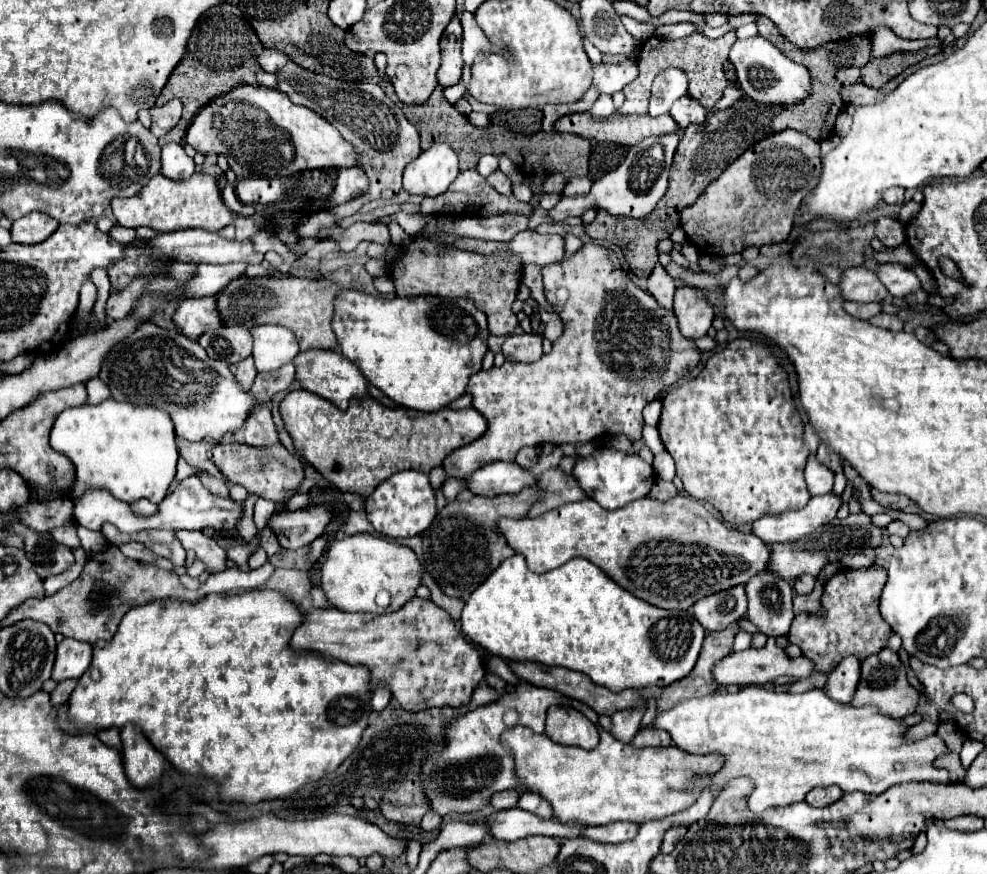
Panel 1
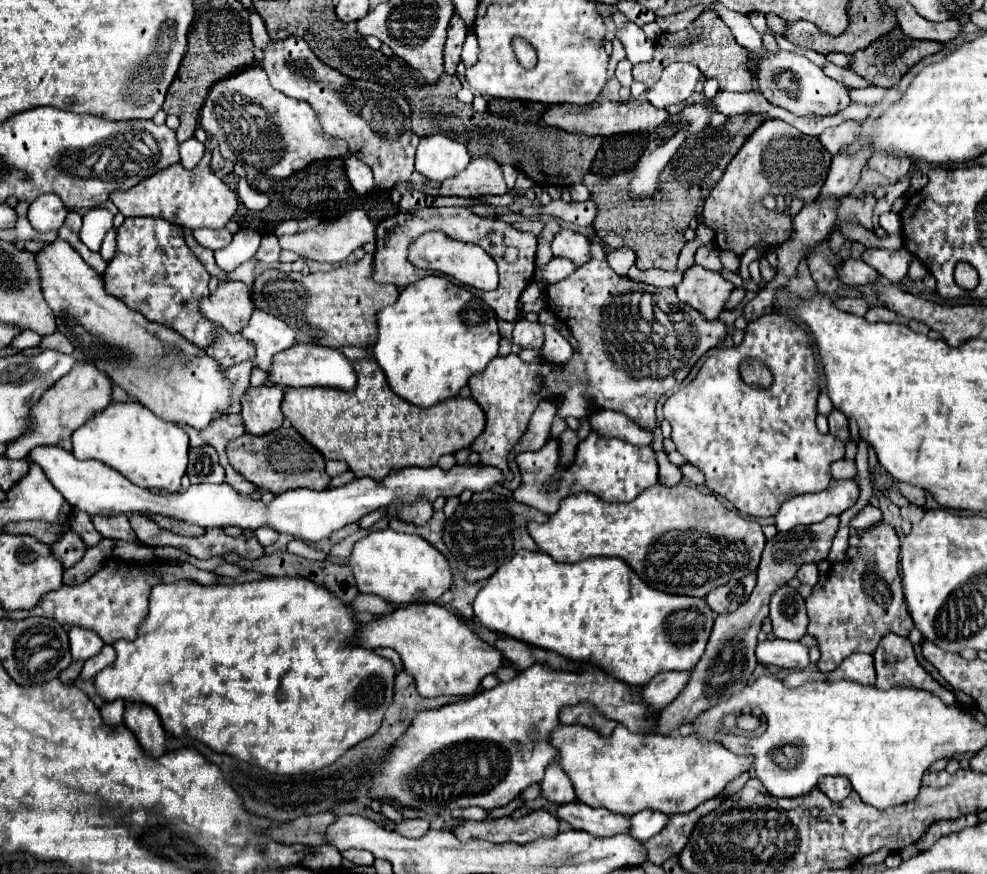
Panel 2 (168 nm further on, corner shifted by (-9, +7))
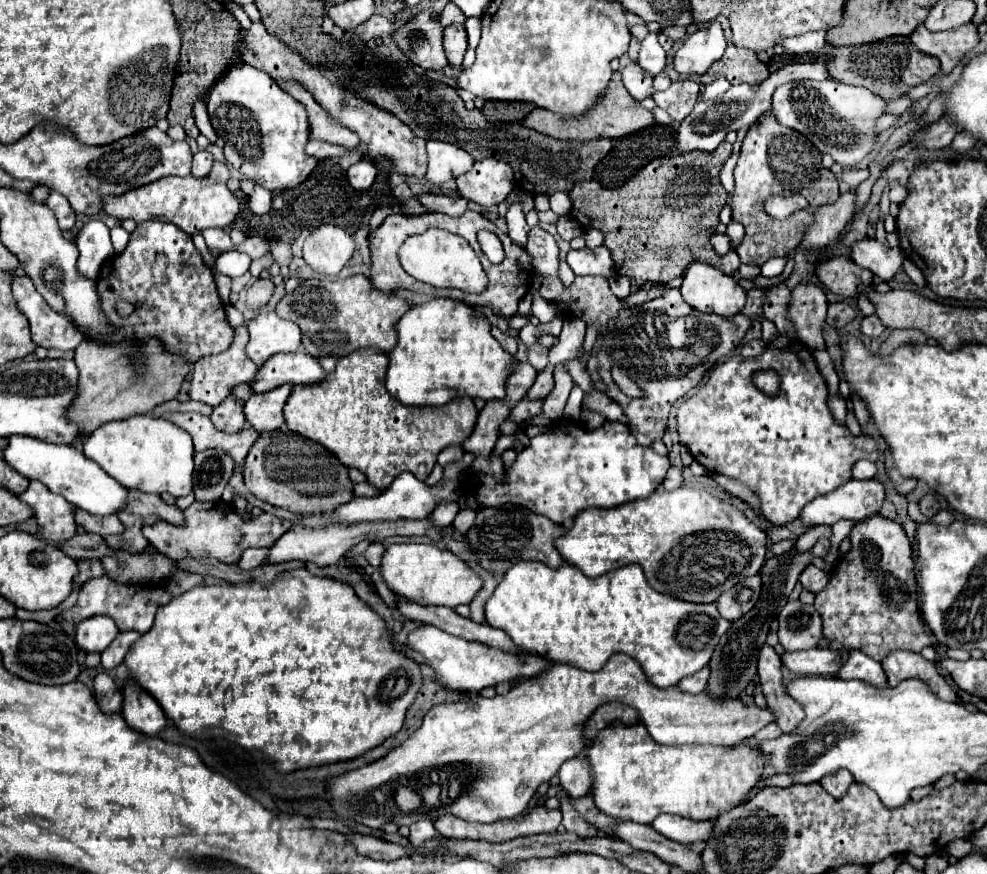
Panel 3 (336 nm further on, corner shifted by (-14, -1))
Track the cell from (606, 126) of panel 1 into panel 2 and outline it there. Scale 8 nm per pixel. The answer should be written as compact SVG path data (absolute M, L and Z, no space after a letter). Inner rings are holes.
M610 78L606 82L606 86L602 88L602 92L598 94L594 104L588 106L576 106L576 104L554 104L548 106L546 112L542 114L542 122L546 126L554 126L554 128L562 128L566 132L582 132L582 134L598 134L598 136L614 136L614 134L622 134L622 132L652 132L656 126L660 126L666 118L668 112L666 110L658 110L654 108L648 100L624 100L620 102L618 90L622 86L618 84L616 78Z

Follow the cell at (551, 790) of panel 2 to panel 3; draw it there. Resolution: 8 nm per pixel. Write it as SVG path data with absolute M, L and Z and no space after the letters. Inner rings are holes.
M571 758L559 768L559 786L571 798L583 798L589 792L591 776L587 776L587 760L585 758Z

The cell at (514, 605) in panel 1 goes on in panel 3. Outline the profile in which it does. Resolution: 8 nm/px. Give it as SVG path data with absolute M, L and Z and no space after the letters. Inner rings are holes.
M535 560L519 562L503 576L493 596L485 604L485 618L491 626L507 632L511 640L519 644L519 648L539 654L551 662L579 664L579 668L593 672L599 670L599 666L603 666L611 654L627 654L641 664L647 680L657 688L675 686L681 678L691 676L707 666L715 646L719 644L719 638L731 626L731 622L719 616L715 604L691 604L655 592L647 584L643 570L637 564L611 570L599 578L589 578L571 564L563 564L563 568L547 568Z

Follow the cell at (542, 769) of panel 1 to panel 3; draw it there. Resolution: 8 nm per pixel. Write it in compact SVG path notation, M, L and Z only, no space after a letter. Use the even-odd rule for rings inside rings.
M611 724L607 728L603 728L597 738L587 746L587 762L589 762L589 770L591 770L591 780L593 780L593 800L595 806L605 812L611 818L619 818L619 820L633 820L637 824L651 824L651 820L655 820L655 816L659 816L661 812L665 814L679 814L691 820L715 820L715 816L719 816L719 812L725 812L727 808L733 808L735 804L741 804L745 800L745 796L749 794L749 790L759 782L761 772L763 772L763 764L765 764L765 756L757 750L757 742L755 738L747 738L737 746L711 746L711 744L689 744L689 746L661 746L655 740L651 740L649 732L641 726L641 724L633 724L629 728L621 726L621 724Z

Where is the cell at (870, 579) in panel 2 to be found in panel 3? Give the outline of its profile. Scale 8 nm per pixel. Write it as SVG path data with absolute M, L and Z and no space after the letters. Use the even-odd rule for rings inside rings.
M873 516L857 522L849 540L851 552L837 562L829 584L815 596L815 610L823 620L823 638L839 642L845 652L861 650L873 660L883 660L899 648L919 652L925 646L935 646L937 640L919 612L913 548L903 526Z

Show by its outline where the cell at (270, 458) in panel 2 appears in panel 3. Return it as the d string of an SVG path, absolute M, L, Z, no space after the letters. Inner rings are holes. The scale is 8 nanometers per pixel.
M285 428L263 432L259 436L245 458L243 478L247 490L259 500L285 508L293 514L327 512L353 498L353 484L347 476L347 466L343 466L323 446Z

